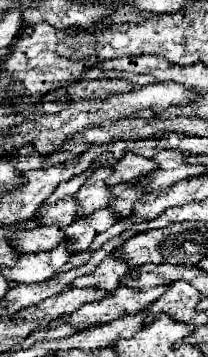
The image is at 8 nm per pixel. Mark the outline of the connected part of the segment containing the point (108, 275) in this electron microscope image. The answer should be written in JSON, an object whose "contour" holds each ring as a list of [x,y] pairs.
{"contour":[[[108,254],[94,272],[80,276],[72,282],[72,286],[76,288],[84,288],[84,286],[96,286],[96,288],[106,288],[106,290],[116,290],[120,286],[120,280],[128,274],[130,266],[128,262],[116,258],[114,254]]]}

